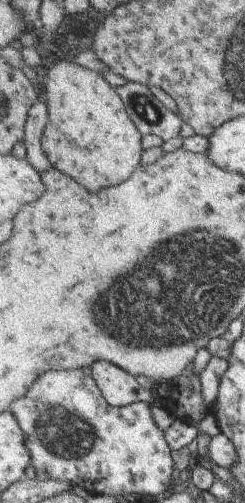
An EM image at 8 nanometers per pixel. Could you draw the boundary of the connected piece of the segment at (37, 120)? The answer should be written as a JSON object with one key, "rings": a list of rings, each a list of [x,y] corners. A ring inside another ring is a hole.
{"rings":[[[37,102],[37,105],[33,105],[32,112],[29,113],[29,123],[25,130],[24,145],[27,157],[37,167],[39,173],[45,173],[53,167],[48,155],[43,151],[43,135],[49,118],[48,103]]]}

